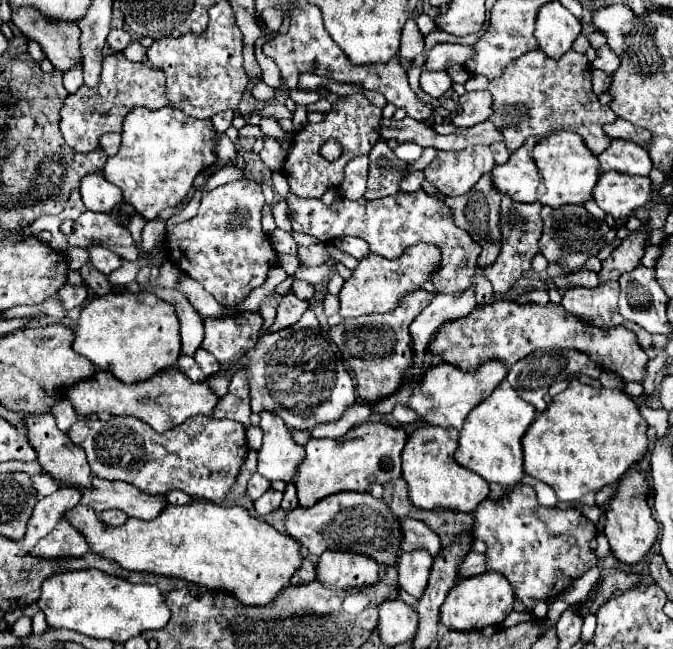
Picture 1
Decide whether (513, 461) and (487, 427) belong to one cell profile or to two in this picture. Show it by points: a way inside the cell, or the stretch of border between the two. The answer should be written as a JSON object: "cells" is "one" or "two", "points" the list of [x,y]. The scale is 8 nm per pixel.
{"cells":"one","points":[[495,446]]}

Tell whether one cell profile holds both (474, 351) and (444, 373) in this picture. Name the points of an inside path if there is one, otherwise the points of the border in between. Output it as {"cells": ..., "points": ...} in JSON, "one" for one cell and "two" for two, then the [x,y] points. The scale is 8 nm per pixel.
{"cells":"two","points":[[438,361],[451,363],[464,371],[474,370],[477,364],[495,358],[500,358],[501,362],[509,366]]}

